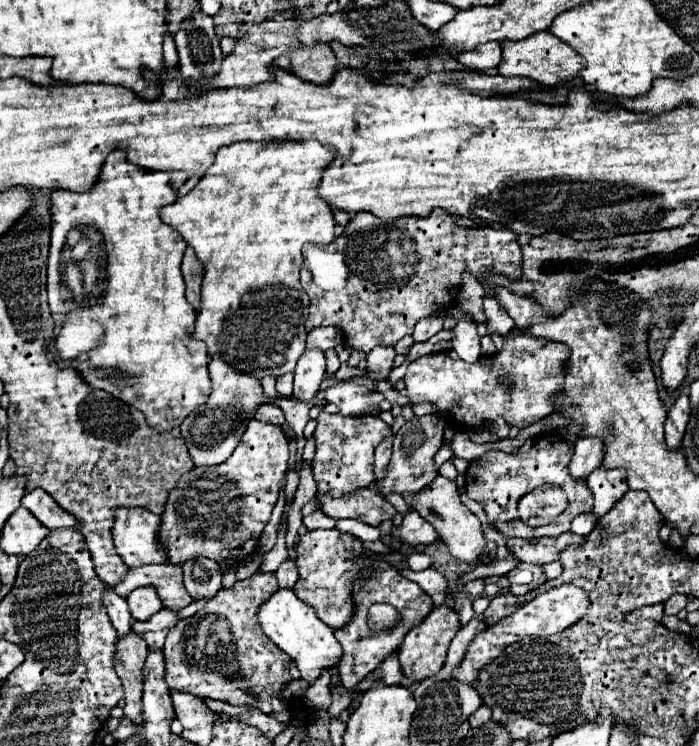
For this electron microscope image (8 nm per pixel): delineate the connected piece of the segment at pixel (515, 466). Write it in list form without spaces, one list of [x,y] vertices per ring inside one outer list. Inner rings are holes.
[[[537,435],[529,439],[519,453],[509,455],[499,449],[491,449],[479,459],[471,461],[465,473],[467,481],[467,495],[481,503],[485,507],[489,525],[493,525],[501,535],[505,537],[515,537],[515,539],[539,539],[539,537],[557,537],[565,531],[571,529],[573,517],[581,513],[591,513],[593,509],[593,493],[587,487],[585,479],[575,479],[569,475],[569,461],[573,457],[573,445],[567,443],[559,435]],[[545,483],[555,483],[563,487],[563,491],[569,497],[569,507],[565,513],[557,517],[557,521],[545,525],[545,527],[529,527],[519,521],[517,517],[517,501],[533,491],[535,487],[541,487]]]

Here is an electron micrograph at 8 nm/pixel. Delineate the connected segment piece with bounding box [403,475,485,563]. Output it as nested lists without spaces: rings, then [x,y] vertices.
[[[439,475],[431,485],[427,485],[425,489],[421,489],[421,493],[405,493],[403,499],[425,521],[429,521],[437,529],[437,533],[441,533],[443,543],[449,547],[449,551],[451,551],[453,557],[457,557],[459,561],[465,561],[465,563],[479,561],[479,557],[483,555],[483,547],[485,547],[483,529],[481,529],[479,519],[461,503],[455,481],[449,481],[449,479],[445,479],[445,477]]]

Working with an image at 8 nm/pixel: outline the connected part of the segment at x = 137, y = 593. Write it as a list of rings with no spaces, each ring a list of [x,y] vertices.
[[[135,589],[129,597],[127,597],[127,603],[129,603],[129,609],[131,609],[131,615],[133,619],[137,621],[147,621],[151,619],[157,611],[163,609],[161,605],[161,599],[157,597],[155,589]]]

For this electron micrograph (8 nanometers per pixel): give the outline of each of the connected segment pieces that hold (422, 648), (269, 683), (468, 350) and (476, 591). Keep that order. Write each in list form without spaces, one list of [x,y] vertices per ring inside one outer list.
[[[446,605],[435,606],[433,613],[415,629],[411,629],[401,645],[401,649],[397,651],[397,657],[399,657],[399,663],[401,663],[401,671],[405,677],[411,677],[413,681],[421,683],[429,677],[433,677],[445,663],[445,657],[447,657],[447,647],[451,643],[451,639],[455,637],[455,633],[461,629],[461,623],[459,623],[459,615],[453,608]]]
[[[255,573],[229,589],[221,589],[201,611],[179,621],[169,631],[163,647],[165,681],[169,689],[191,693],[199,699],[225,701],[237,707],[247,705],[273,715],[279,723],[289,723],[291,711],[283,697],[283,689],[293,681],[289,673],[291,661],[269,641],[269,637],[265,637],[257,619],[259,605],[277,591],[275,573]]]
[[[461,319],[457,325],[451,329],[453,333],[453,351],[467,363],[475,363],[481,359],[481,341],[477,335],[477,325],[473,321]]]
[[[483,579],[469,581],[469,583],[463,587],[463,591],[465,591],[471,599],[475,599],[475,597],[479,597],[479,595],[485,591],[485,581],[483,581]]]

